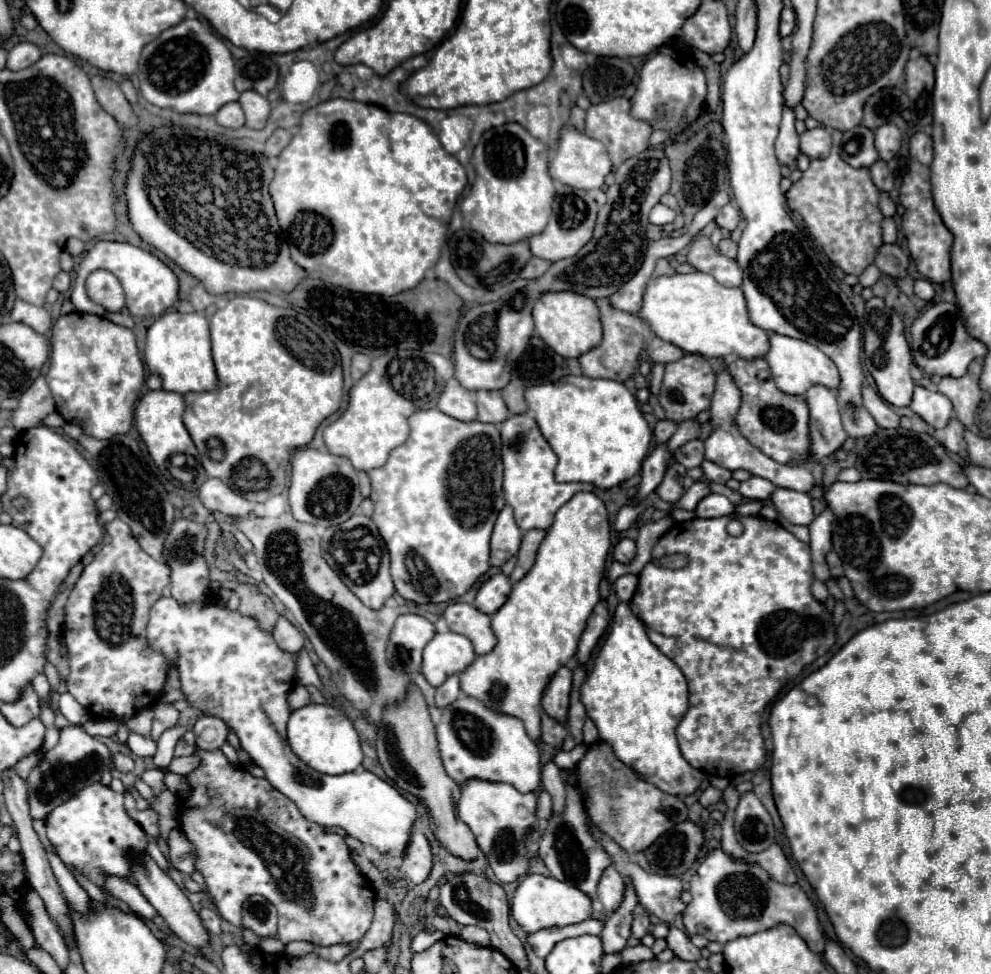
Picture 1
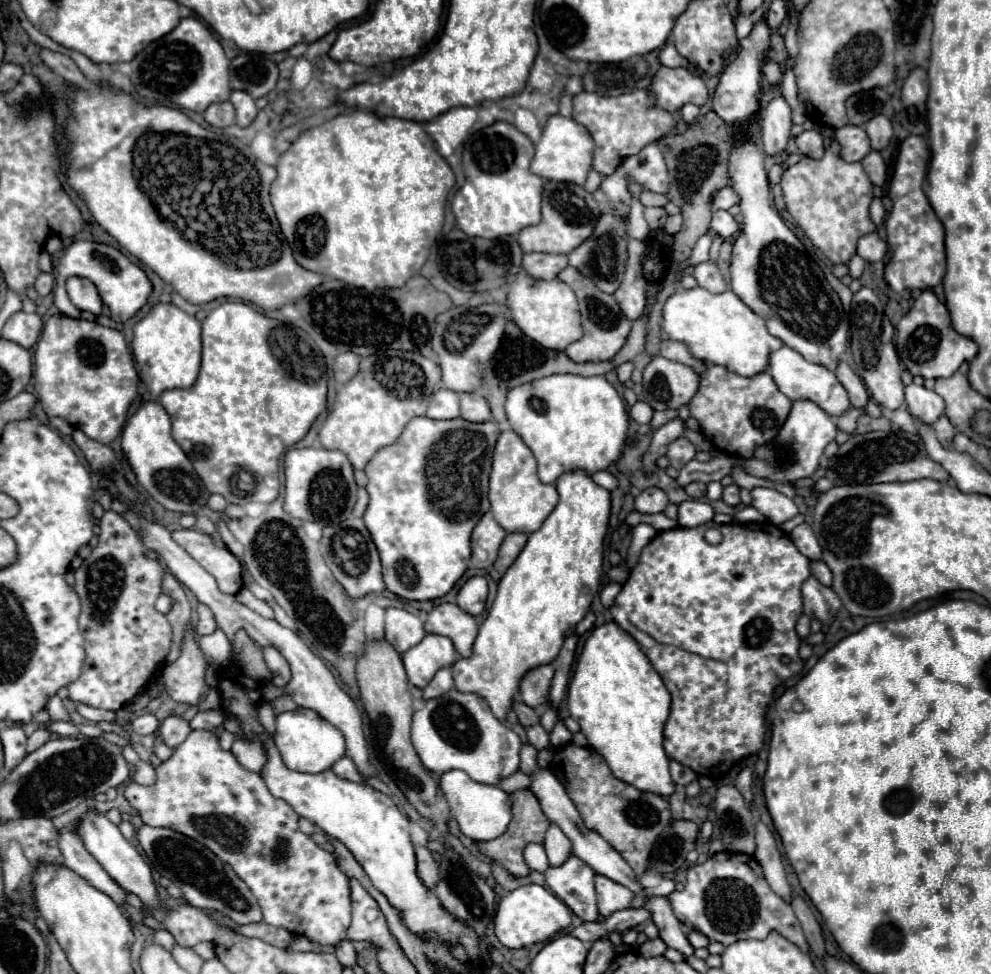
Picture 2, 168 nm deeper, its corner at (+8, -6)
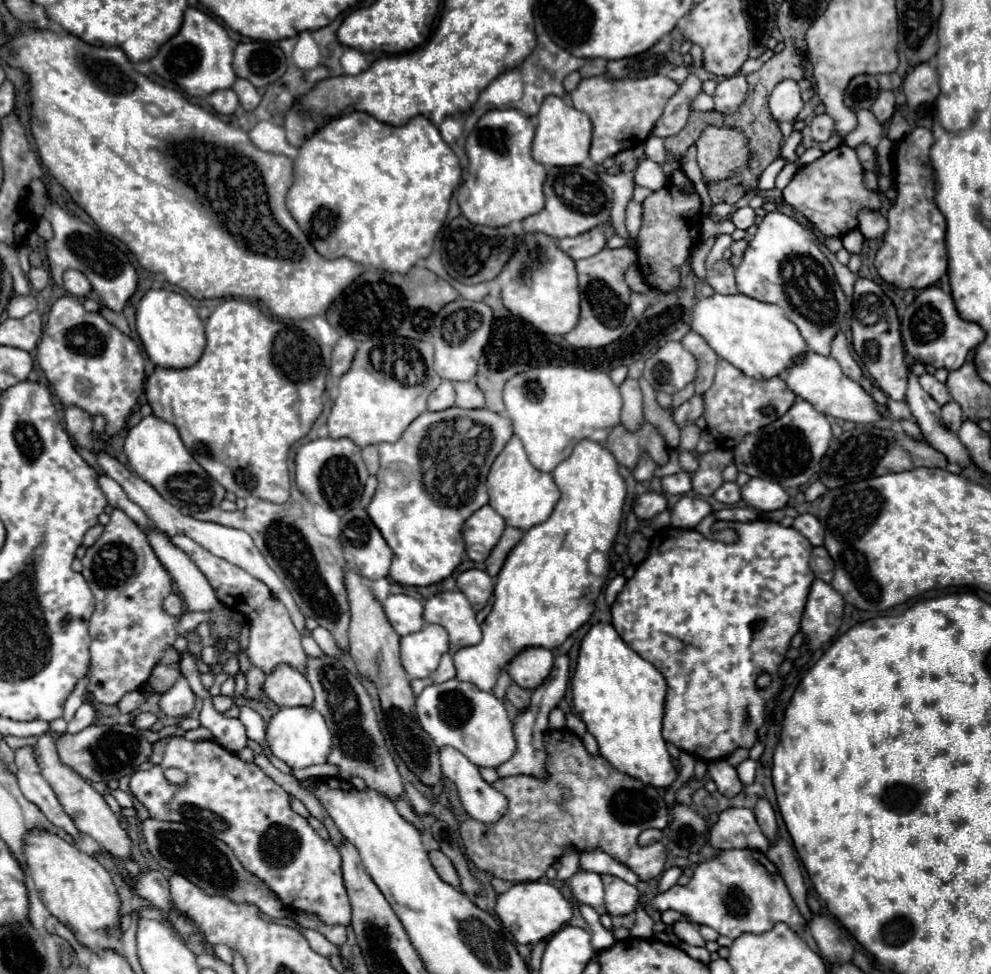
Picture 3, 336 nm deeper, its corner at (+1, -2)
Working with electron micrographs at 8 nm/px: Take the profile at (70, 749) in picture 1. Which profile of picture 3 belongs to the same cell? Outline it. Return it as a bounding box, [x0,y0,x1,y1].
[57,724,153,782]

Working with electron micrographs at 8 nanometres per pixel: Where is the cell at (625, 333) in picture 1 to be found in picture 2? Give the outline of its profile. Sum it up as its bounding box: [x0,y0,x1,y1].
[558,268,632,364]

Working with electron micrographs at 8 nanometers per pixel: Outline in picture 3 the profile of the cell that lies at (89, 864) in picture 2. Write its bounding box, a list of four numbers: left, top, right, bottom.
[15,746,81,844]

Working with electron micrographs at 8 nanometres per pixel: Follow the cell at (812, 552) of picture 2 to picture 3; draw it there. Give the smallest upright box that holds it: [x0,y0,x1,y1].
[793,514,825,546]

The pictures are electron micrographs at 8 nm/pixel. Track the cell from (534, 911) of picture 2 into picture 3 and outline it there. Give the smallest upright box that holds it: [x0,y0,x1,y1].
[495,882,573,944]

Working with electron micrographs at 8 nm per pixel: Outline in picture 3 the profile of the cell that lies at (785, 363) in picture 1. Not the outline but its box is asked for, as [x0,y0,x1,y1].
[783,352,883,424]

